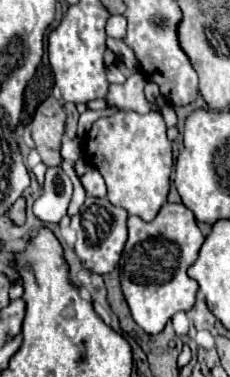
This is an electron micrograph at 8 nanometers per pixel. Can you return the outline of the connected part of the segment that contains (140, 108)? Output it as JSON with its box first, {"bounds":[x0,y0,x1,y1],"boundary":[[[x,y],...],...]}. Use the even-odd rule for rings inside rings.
{"bounds":[106,72,152,114],"boundary":[[[140,72],[130,74],[124,84],[110,84],[110,90],[106,94],[106,104],[116,106],[118,110],[124,110],[124,112],[128,110],[138,114],[150,112],[152,106],[144,98],[144,84],[146,84],[146,78]]]}

